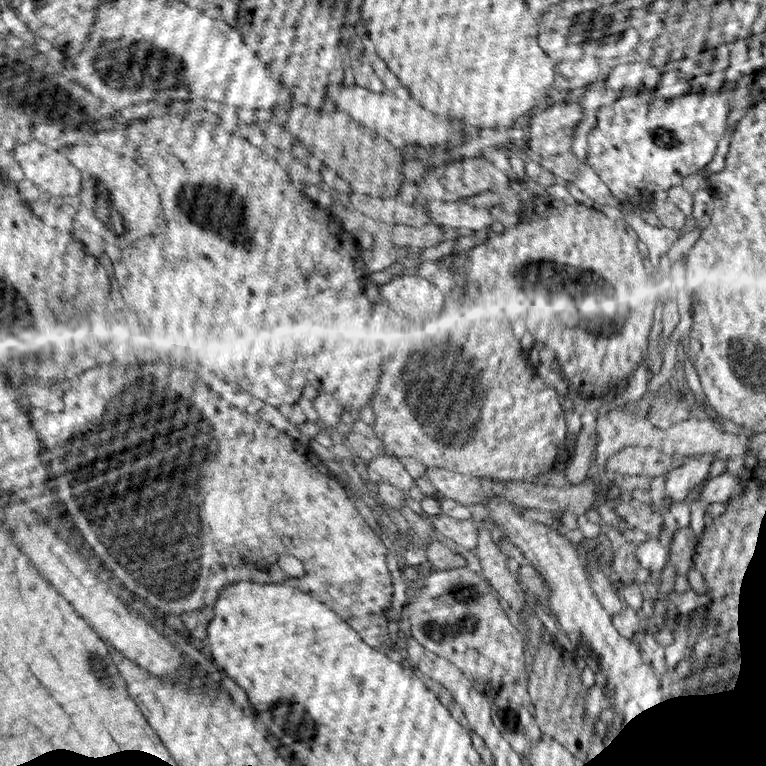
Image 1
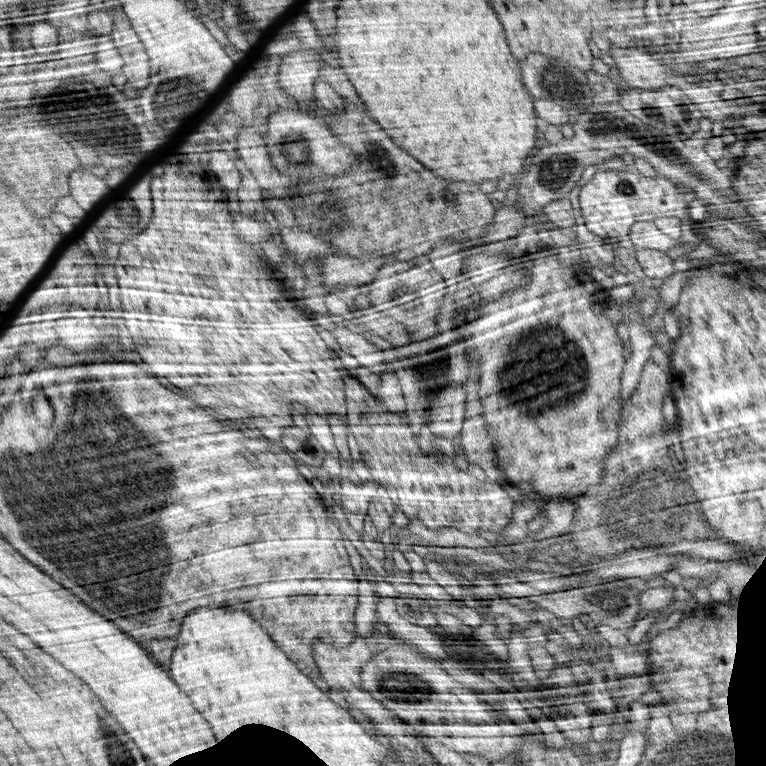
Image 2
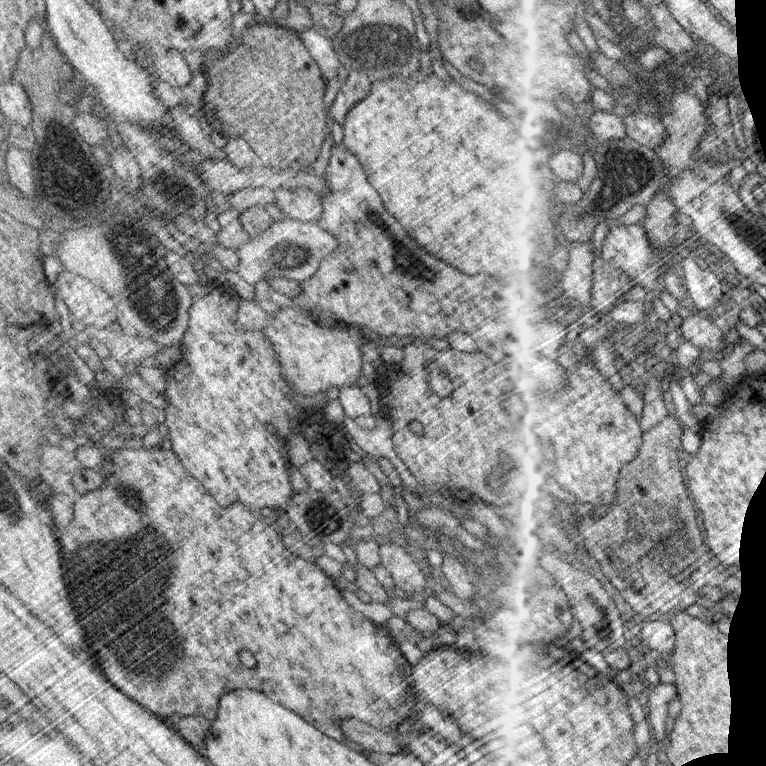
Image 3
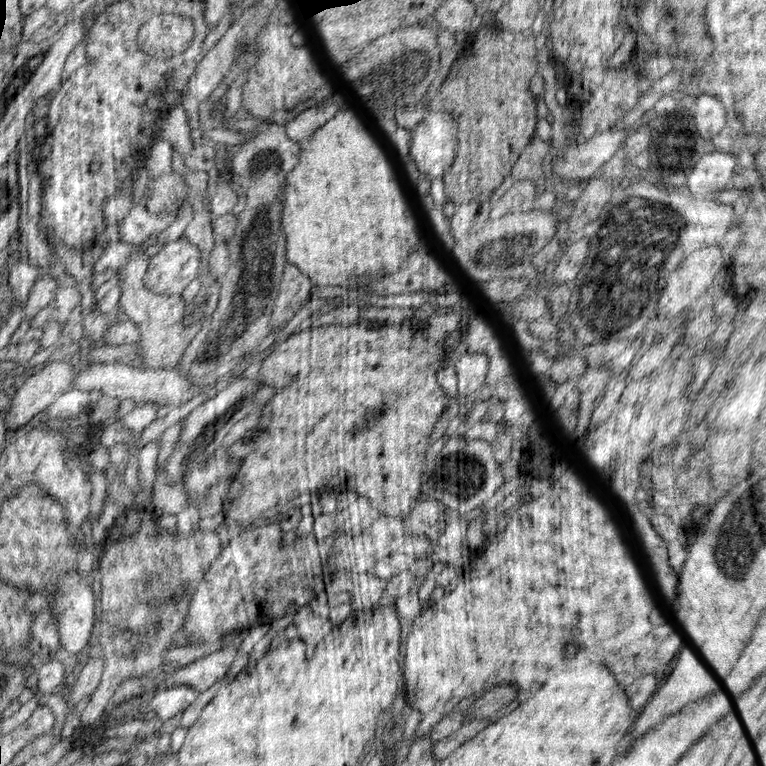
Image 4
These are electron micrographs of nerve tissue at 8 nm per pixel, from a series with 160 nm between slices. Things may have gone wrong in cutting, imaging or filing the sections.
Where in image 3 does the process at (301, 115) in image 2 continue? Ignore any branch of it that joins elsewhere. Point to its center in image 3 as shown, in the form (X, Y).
(296, 249)

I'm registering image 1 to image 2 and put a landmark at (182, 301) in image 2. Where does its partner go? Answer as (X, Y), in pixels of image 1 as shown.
(196, 283)

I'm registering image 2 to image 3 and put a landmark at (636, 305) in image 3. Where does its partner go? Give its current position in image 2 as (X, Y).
(610, 244)

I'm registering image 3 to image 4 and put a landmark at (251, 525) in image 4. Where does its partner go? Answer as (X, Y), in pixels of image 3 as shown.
(551, 518)

